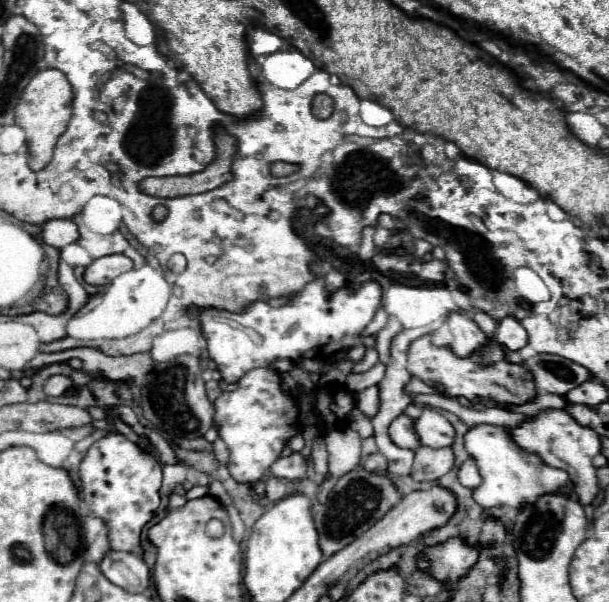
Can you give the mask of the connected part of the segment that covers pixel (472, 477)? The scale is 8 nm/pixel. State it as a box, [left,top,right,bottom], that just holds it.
[458,457,482,489]

